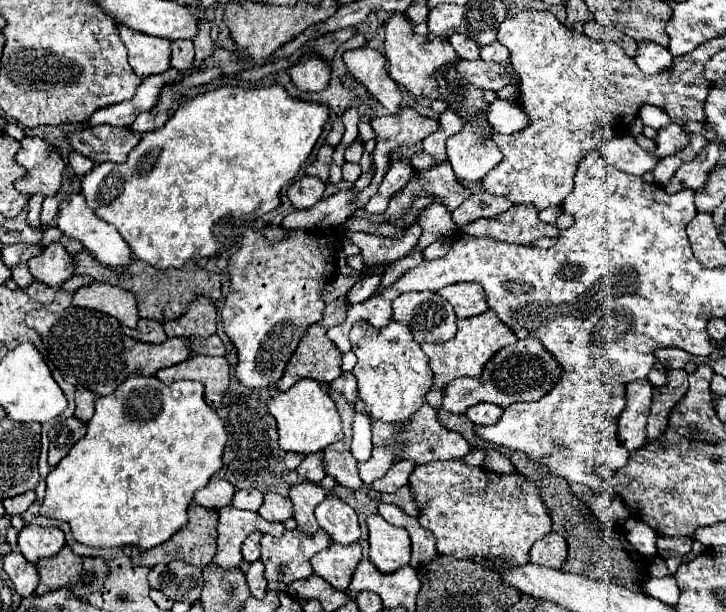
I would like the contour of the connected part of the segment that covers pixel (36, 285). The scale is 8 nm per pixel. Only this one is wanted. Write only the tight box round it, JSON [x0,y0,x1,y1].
[25,281,55,305]

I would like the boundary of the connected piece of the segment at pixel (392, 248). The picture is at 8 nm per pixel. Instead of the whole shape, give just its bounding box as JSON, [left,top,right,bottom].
[345,223,421,265]

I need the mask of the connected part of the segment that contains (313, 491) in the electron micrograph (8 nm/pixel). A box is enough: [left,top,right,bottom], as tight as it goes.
[289,481,325,533]

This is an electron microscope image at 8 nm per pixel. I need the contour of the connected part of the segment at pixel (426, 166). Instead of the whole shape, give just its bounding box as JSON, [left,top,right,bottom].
[411,151,437,171]

